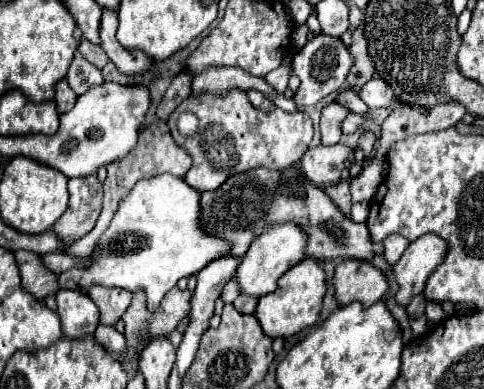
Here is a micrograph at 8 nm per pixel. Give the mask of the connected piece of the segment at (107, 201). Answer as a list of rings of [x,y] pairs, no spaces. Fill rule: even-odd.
[[[156,120],[154,124],[148,124],[146,128],[140,130],[140,136],[138,136],[138,142],[136,142],[136,148],[132,148],[132,152],[128,152],[128,156],[124,160],[116,160],[112,164],[106,166],[108,170],[108,176],[104,180],[104,208],[102,208],[102,214],[94,226],[92,232],[88,232],[84,238],[76,240],[67,250],[67,254],[76,258],[88,258],[90,252],[94,250],[100,234],[108,228],[116,208],[118,208],[118,202],[120,198],[124,198],[126,192],[132,190],[132,186],[142,180],[142,178],[152,178],[152,176],[158,176],[158,174],[164,174],[164,172],[170,172],[174,176],[180,176],[184,178],[186,172],[190,170],[192,166],[192,158],[188,156],[188,152],[184,152],[172,138],[170,134],[170,128],[166,126],[166,122],[162,120]]]

